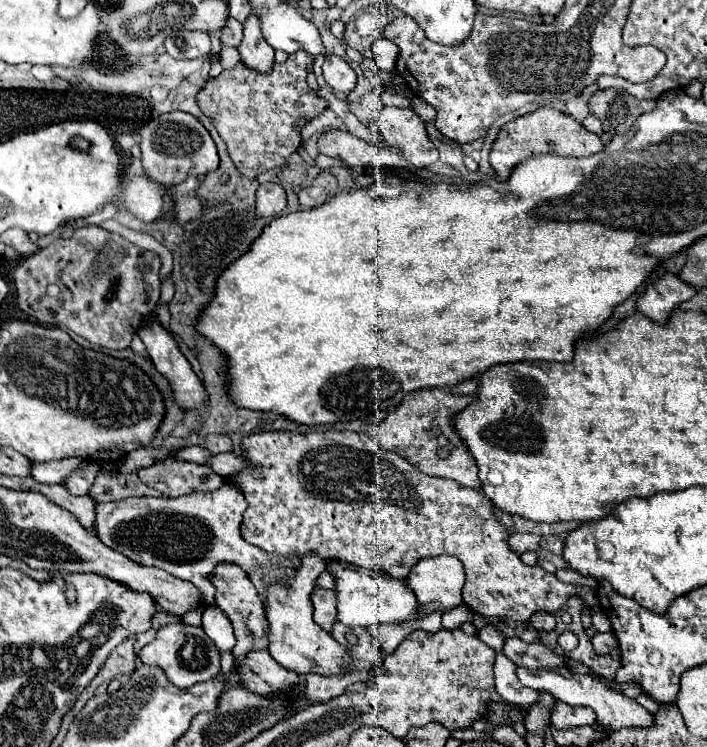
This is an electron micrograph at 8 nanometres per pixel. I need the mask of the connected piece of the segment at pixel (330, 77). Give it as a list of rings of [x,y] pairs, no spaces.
[[[327,57],[323,63],[323,77],[325,83],[337,93],[337,95],[349,95],[357,85],[357,75],[351,69],[351,65],[345,59],[339,57]]]

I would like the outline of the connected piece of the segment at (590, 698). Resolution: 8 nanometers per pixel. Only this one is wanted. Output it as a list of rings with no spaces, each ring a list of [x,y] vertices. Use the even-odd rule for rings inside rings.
[[[517,667],[517,677],[525,687],[537,689],[537,691],[547,691],[553,697],[557,697],[563,703],[569,705],[587,705],[595,711],[597,715],[597,723],[605,729],[605,731],[619,731],[623,727],[649,727],[653,723],[653,715],[643,709],[635,699],[627,699],[621,693],[611,691],[609,687],[601,685],[599,681],[595,681],[589,675],[575,675],[567,669],[537,669],[537,671],[529,671],[523,667]]]

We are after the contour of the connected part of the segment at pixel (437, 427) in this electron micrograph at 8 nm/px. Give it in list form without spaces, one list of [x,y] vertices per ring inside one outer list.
[[[419,389],[415,393],[409,393],[401,401],[401,405],[371,431],[371,437],[381,445],[381,449],[399,453],[421,473],[455,479],[463,486],[479,490],[481,481],[478,477],[478,467],[467,453],[467,449],[461,445],[461,439],[449,423],[449,415],[461,411],[471,401],[471,395],[455,397],[445,389]]]

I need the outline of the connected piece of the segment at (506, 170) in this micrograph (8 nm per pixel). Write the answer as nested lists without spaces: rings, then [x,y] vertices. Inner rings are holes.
[[[541,107],[535,113],[517,117],[511,123],[503,125],[503,129],[499,131],[493,143],[489,159],[499,179],[507,181],[507,177],[515,171],[515,165],[523,163],[523,159],[527,157],[543,155],[543,153],[559,153],[561,157],[589,157],[589,155],[599,153],[601,149],[603,149],[603,141],[595,133],[589,133],[573,117],[551,107]]]

